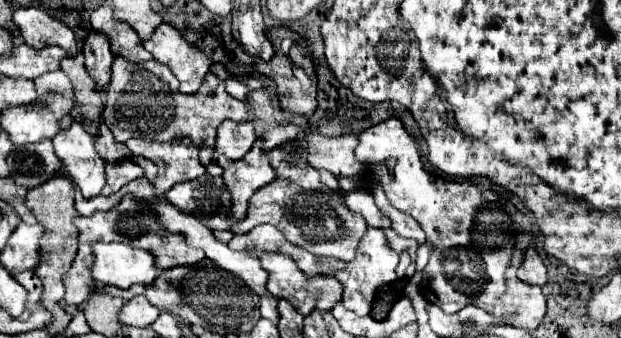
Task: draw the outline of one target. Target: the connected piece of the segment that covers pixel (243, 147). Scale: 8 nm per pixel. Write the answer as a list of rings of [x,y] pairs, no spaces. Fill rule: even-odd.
[[[224,121],[216,135],[216,153],[222,153],[230,161],[242,159],[254,145],[256,135],[252,123]]]

